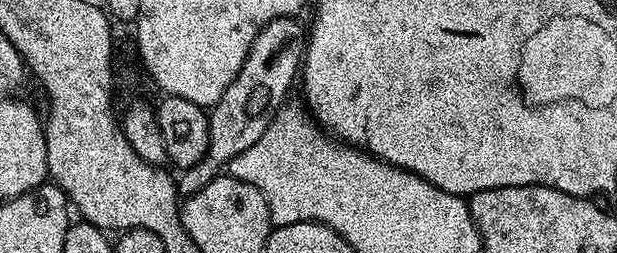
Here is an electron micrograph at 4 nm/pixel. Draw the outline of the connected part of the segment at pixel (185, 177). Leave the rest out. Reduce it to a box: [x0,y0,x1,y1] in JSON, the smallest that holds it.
[177,17,305,197]

